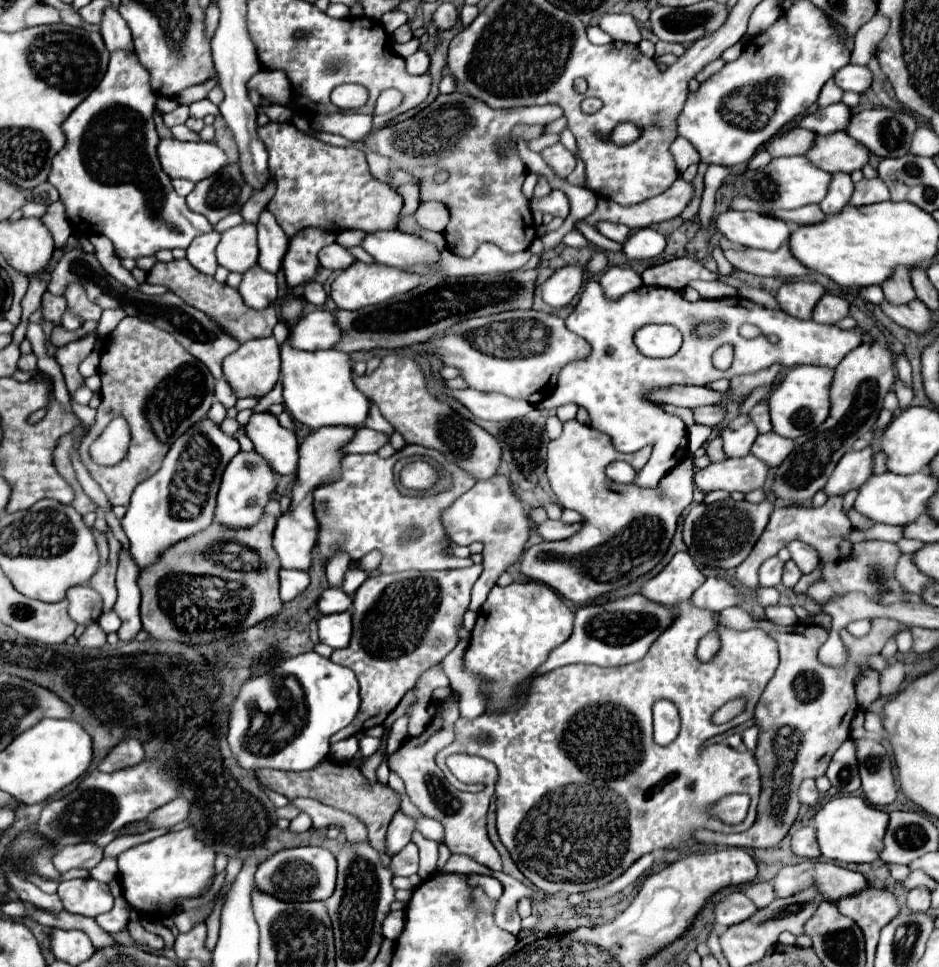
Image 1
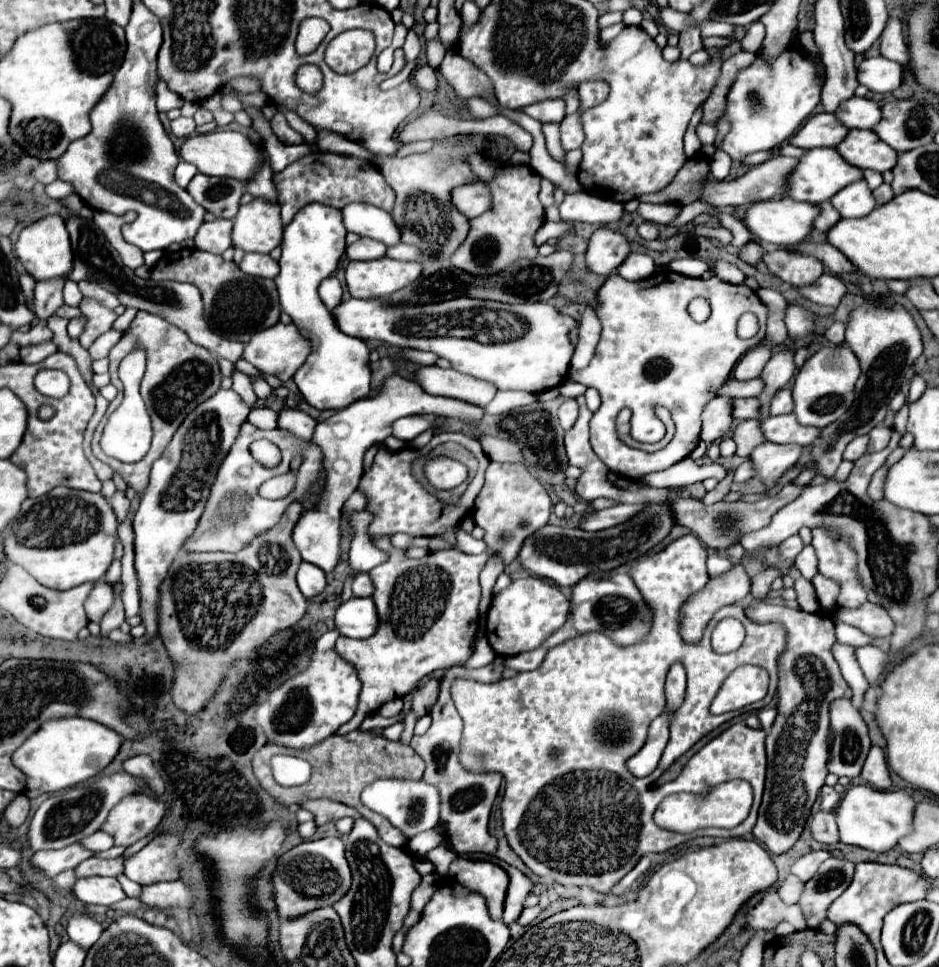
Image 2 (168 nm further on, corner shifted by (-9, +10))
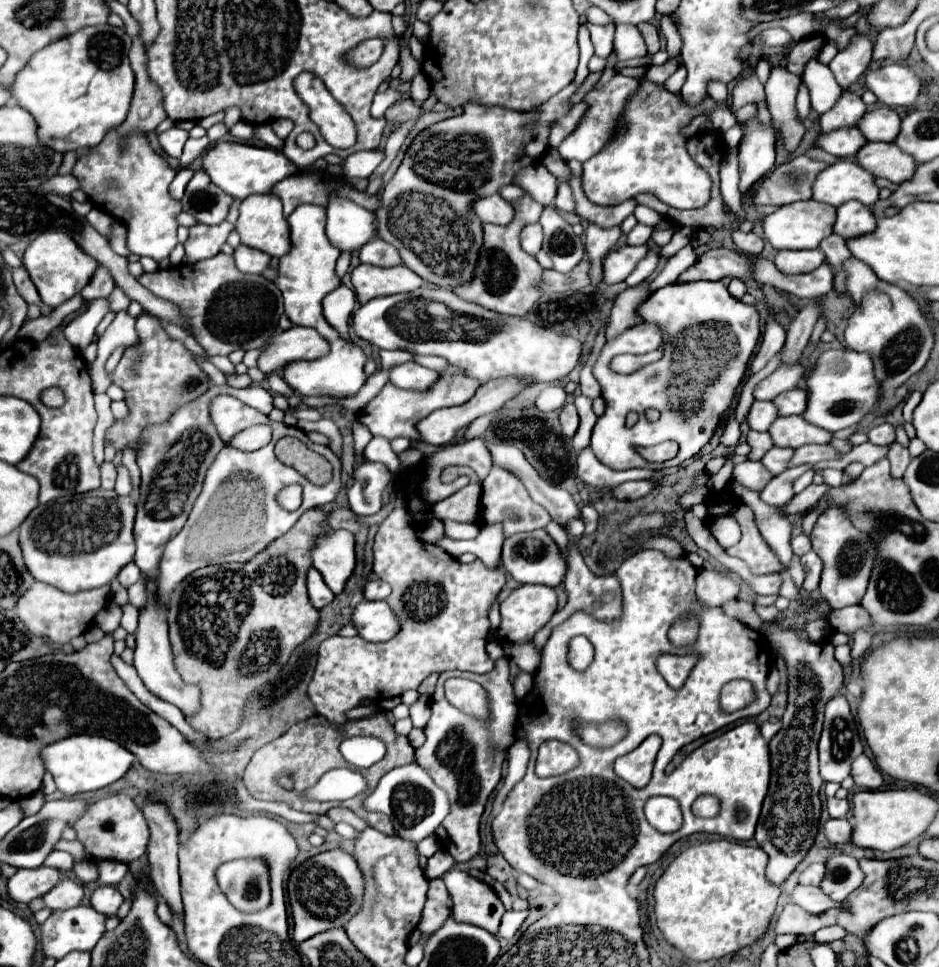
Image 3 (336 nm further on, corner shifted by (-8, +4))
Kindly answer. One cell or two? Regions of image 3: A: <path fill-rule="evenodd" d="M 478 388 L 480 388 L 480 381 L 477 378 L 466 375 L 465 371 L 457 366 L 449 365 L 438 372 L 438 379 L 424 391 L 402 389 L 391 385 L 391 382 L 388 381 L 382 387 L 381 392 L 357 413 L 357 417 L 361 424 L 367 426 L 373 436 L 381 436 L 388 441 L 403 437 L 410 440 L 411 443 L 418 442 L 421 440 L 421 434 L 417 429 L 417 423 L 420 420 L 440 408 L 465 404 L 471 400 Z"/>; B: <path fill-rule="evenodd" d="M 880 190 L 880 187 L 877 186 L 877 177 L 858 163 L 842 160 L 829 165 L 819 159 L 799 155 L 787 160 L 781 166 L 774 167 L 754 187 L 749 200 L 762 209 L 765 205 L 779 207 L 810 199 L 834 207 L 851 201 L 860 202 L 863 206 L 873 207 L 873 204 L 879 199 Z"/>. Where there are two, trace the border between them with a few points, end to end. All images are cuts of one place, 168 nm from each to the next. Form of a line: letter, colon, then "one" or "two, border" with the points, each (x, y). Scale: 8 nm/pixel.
A: one
B: two, border (828, 164), (815, 177), (812, 183), (813, 198)

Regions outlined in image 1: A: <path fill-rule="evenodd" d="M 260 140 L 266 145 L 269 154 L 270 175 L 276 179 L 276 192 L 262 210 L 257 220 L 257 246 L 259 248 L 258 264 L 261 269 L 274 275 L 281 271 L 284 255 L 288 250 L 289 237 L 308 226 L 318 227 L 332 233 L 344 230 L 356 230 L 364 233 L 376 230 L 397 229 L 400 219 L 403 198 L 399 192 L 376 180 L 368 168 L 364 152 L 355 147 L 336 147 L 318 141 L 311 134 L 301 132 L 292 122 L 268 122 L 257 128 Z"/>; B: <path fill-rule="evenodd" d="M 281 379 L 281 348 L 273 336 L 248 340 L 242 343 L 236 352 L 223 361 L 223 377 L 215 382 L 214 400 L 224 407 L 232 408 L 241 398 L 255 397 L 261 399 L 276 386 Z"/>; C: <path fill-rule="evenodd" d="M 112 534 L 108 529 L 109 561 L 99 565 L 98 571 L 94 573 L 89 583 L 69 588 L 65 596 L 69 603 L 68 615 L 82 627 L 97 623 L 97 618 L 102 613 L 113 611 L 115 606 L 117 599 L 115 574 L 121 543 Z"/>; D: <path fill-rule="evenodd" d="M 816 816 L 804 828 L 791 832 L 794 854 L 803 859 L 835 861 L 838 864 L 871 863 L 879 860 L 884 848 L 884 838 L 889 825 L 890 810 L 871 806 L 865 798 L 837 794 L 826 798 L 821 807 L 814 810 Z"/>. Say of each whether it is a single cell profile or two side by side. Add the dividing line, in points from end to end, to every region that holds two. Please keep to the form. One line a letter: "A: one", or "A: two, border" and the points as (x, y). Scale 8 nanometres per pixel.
A: two, border (266, 207), (275, 217), (279, 227), (289, 236)
B: two, border (223, 377), (228, 382), (231, 391), (239, 398)
C: two, border (89, 583), (100, 596), (103, 612)
D: two, border (809, 822), (816, 830), (816, 840), (821, 857)

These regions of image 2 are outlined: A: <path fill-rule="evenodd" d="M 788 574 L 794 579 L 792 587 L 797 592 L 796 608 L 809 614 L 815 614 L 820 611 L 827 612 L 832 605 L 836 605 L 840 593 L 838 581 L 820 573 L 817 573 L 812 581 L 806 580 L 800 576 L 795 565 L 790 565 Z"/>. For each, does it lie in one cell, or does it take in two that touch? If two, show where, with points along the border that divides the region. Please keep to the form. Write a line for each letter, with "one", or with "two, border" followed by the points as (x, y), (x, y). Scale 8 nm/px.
A: two, border (812, 581), (816, 596), (820, 610)

